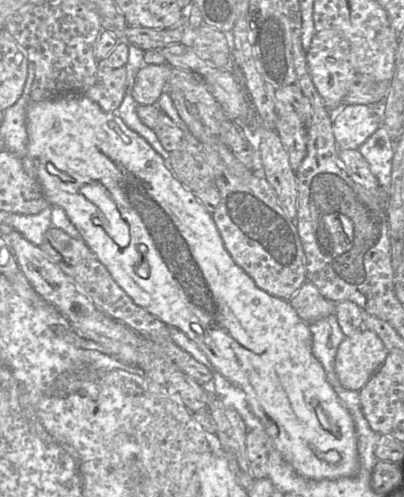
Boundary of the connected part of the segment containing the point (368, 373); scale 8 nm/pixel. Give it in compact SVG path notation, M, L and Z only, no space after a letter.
M361 329L338 347L335 373L341 386L360 391L383 365L388 354L382 340L371 330Z

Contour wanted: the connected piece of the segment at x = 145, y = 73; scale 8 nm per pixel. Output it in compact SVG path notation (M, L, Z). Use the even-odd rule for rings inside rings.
M144 64L137 72L132 96L138 105L156 105L167 88L172 67L167 64Z

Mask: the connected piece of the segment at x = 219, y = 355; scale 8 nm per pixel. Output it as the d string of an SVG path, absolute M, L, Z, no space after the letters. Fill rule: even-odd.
M64 94L41 102L31 102L26 113L28 155L34 160L37 179L51 206L61 207L80 236L97 259L106 267L114 281L132 301L163 321L185 333L205 353L215 370L233 385L242 390L250 410L261 421L271 438L271 443L296 473L310 480L333 480L355 476L359 471L359 457L355 426L350 413L340 402L336 392L328 383L325 371L312 353L312 333L289 301L276 298L260 289L253 279L238 266L226 250L212 215L166 167L163 158L139 134L131 130L115 112L105 112L100 106L83 95Z

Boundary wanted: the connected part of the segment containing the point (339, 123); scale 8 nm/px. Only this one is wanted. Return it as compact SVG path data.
M344 105L333 112L332 128L339 150L358 149L382 125L381 106Z

